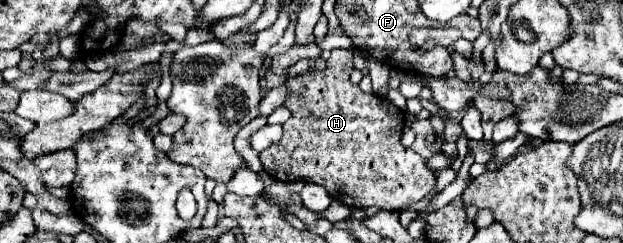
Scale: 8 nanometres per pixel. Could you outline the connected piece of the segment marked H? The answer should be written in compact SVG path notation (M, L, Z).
M335 48L331 50L331 56L327 60L327 66L325 70L311 70L307 74L301 74L301 76L293 76L287 80L287 100L285 100L285 108L291 112L291 118L283 124L283 138L269 146L267 150L261 152L261 162L263 162L263 168L267 174L271 174L275 180L279 182L295 182L295 180L307 180L307 182L315 182L319 186L323 186L333 200L349 206L349 208L369 208L369 206L377 206L377 208L385 208L385 210L401 210L401 208L409 208L413 204L417 204L425 194L429 194L429 190L435 186L435 176L429 172L429 168L425 166L423 158L413 152L411 148L403 148L399 138L401 138L401 132L403 132L403 126L405 126L405 112L399 110L397 106L393 106L387 98L381 98L377 94L367 94L363 92L359 86L351 84L349 80L349 74L351 74L351 68L353 68L353 52L351 50L341 50L341 48Z

